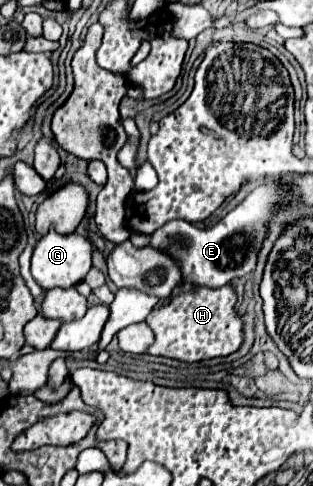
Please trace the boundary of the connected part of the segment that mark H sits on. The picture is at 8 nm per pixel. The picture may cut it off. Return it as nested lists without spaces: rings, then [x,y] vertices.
[[[228,285],[220,289],[192,289],[154,307],[146,317],[146,323],[156,333],[156,341],[148,353],[188,363],[234,353],[242,345],[242,319],[234,311],[234,303],[236,293]]]

